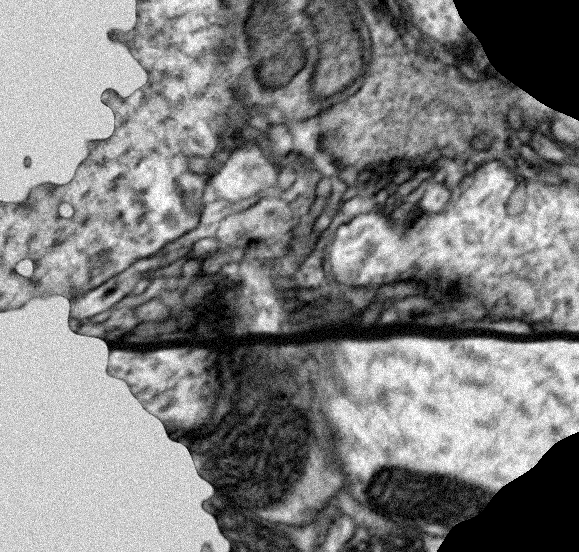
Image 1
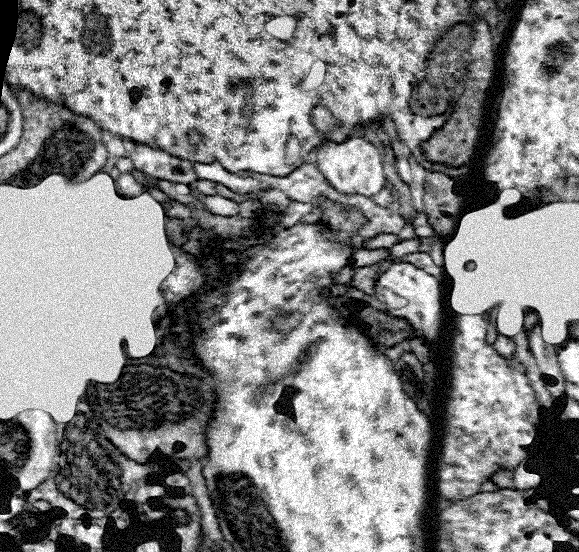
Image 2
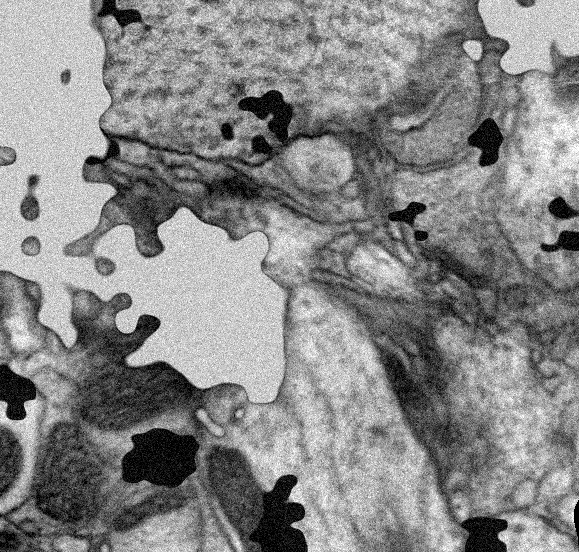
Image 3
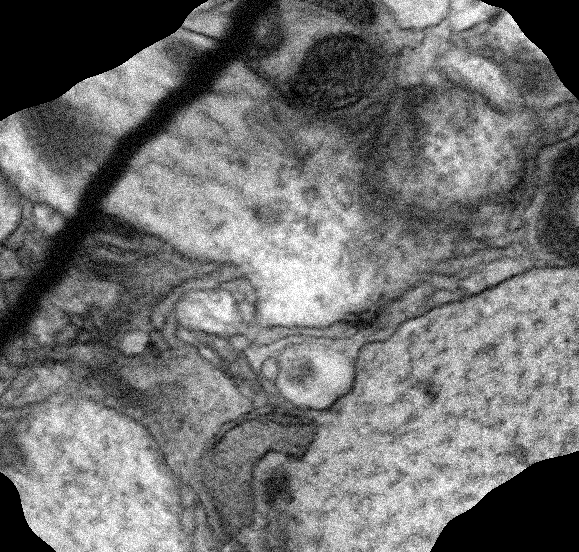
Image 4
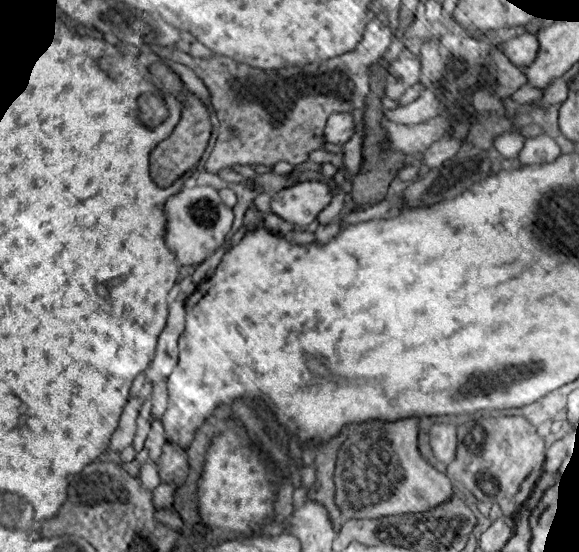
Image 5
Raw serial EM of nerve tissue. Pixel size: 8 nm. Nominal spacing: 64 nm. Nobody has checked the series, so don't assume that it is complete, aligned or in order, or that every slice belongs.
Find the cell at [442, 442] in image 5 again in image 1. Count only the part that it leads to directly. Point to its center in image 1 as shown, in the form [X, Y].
[343, 531]

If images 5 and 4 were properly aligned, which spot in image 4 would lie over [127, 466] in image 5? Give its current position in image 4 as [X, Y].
[531, 240]

